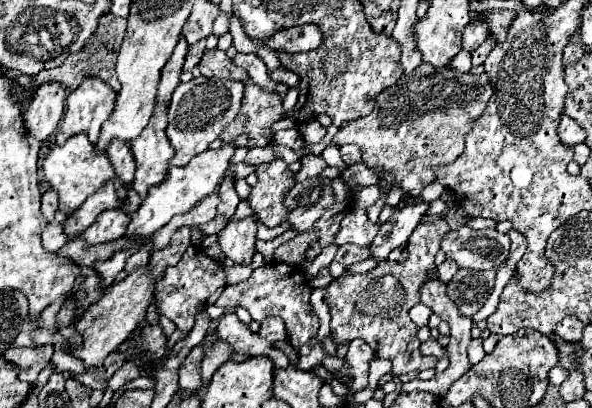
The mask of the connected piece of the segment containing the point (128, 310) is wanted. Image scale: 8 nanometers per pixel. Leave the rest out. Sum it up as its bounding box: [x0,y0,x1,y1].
[70,228,190,368]

